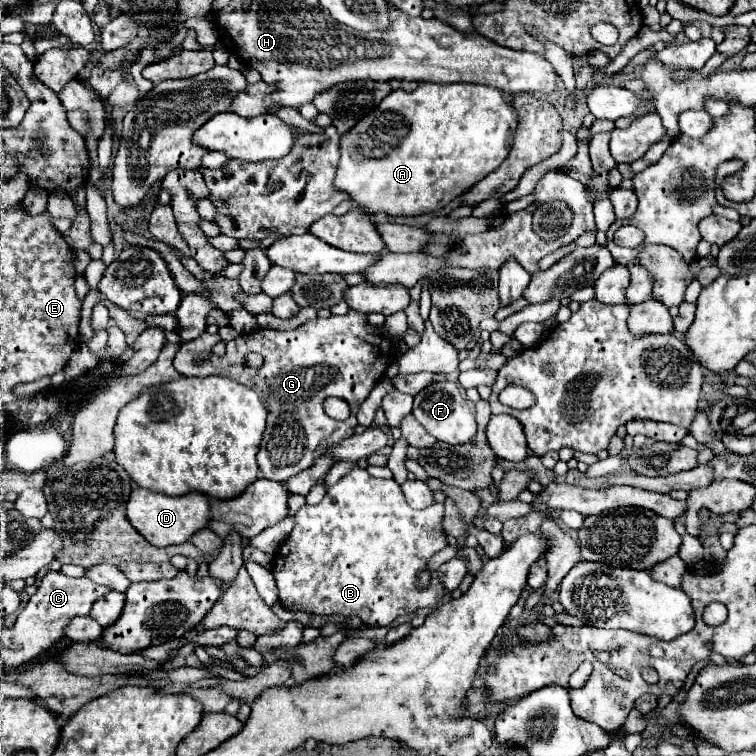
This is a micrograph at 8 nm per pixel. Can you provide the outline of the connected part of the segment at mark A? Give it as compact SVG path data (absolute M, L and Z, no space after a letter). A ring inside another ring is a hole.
M420 84L414 92L394 90L376 110L366 114L348 134L340 136L340 160L334 188L346 192L364 214L384 212L388 216L422 216L444 208L462 196L476 182L496 170L508 156L514 130L518 126L516 112L502 98L502 92L474 84Z

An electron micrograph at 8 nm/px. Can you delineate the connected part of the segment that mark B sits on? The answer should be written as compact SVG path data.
M354 466L316 506L302 506L296 514L296 526L278 548L274 558L274 578L280 590L280 604L290 612L306 612L318 616L358 616L370 626L390 626L398 616L416 612L420 608L436 606L444 588L440 586L438 572L432 574L432 582L426 590L416 586L416 576L428 570L428 560L446 548L446 534L442 528L444 504L432 504L424 510L414 510L406 504L402 488L394 480L380 480L370 476L364 468Z

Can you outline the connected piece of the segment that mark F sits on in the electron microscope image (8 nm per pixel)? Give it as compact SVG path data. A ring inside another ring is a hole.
M434 380L430 386L420 390L414 396L414 418L436 438L448 444L464 444L470 442L476 434L476 420L468 406L468 400L462 398L458 384L450 380Z

